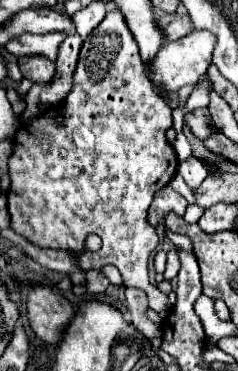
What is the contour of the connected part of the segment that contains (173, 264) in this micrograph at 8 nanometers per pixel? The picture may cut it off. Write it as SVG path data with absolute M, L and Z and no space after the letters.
M172 249L172 251L168 253L168 263L166 263L164 279L166 279L166 281L174 279L174 277L176 277L176 273L178 273L178 269L180 269L180 259L178 259L178 253L176 253L176 249Z

